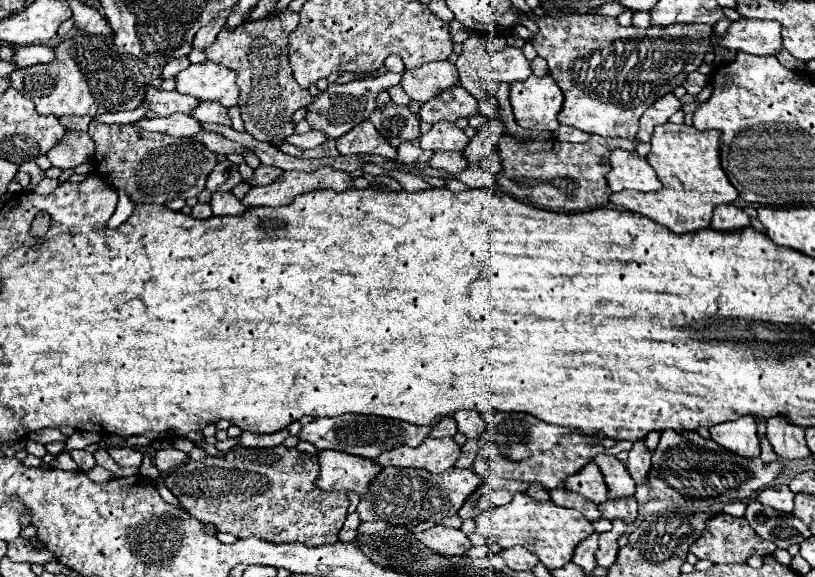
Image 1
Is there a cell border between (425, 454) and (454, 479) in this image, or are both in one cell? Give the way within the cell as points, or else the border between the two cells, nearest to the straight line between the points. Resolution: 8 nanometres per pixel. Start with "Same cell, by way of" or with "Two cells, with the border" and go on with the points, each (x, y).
Two cells, with the border (382, 469), (386, 467), (425, 469), (435, 474), (442, 474), (443, 472), (446, 472), (447, 470), (450, 470), (454, 467)

